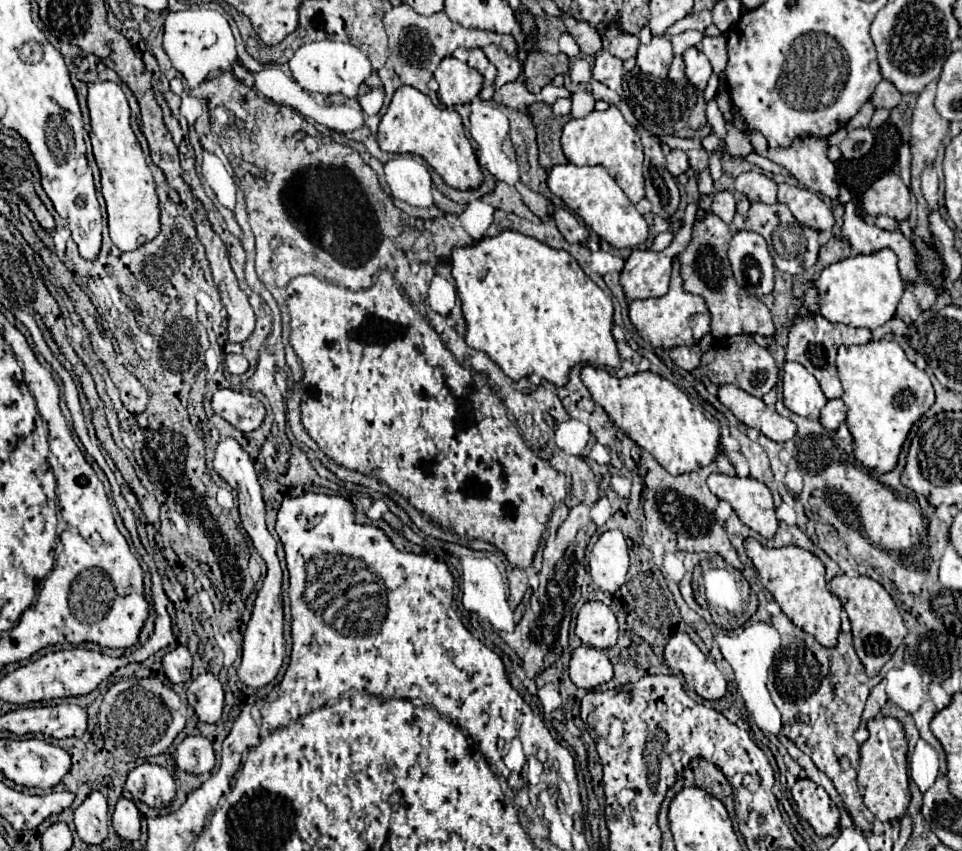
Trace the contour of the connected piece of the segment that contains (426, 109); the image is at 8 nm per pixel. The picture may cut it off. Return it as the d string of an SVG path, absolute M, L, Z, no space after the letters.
M402 86L396 90L388 112L382 116L376 138L384 152L422 156L452 188L476 190L484 184L484 172L478 164L476 150L466 138L460 114L456 110L434 106L426 94L412 86Z

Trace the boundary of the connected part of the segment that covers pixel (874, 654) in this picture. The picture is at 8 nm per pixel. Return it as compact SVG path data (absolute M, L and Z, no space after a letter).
M836 576L830 582L830 590L840 598L844 610L848 612L848 618L852 622L854 648L866 668L866 674L876 676L906 636L906 626L902 622L898 606L894 604L892 596L884 590L884 586L868 576Z

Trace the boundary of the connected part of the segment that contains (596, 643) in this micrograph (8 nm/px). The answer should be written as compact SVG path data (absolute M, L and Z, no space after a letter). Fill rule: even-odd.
M586 602L578 612L576 636L592 648L612 648L618 644L618 622L614 612L602 602Z

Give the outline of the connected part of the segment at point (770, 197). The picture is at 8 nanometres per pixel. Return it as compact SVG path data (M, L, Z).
M744 172L736 178L736 190L742 192L750 202L776 204L776 182L760 172Z

